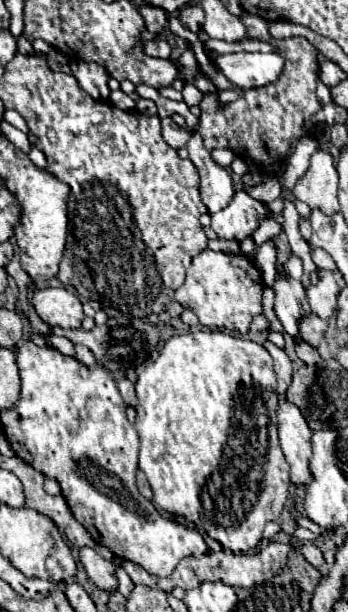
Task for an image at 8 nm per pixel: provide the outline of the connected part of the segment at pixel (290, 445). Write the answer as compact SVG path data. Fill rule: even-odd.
M279 399L279 441L285 459L291 467L291 483L307 485L311 483L311 435L301 411L285 399Z

